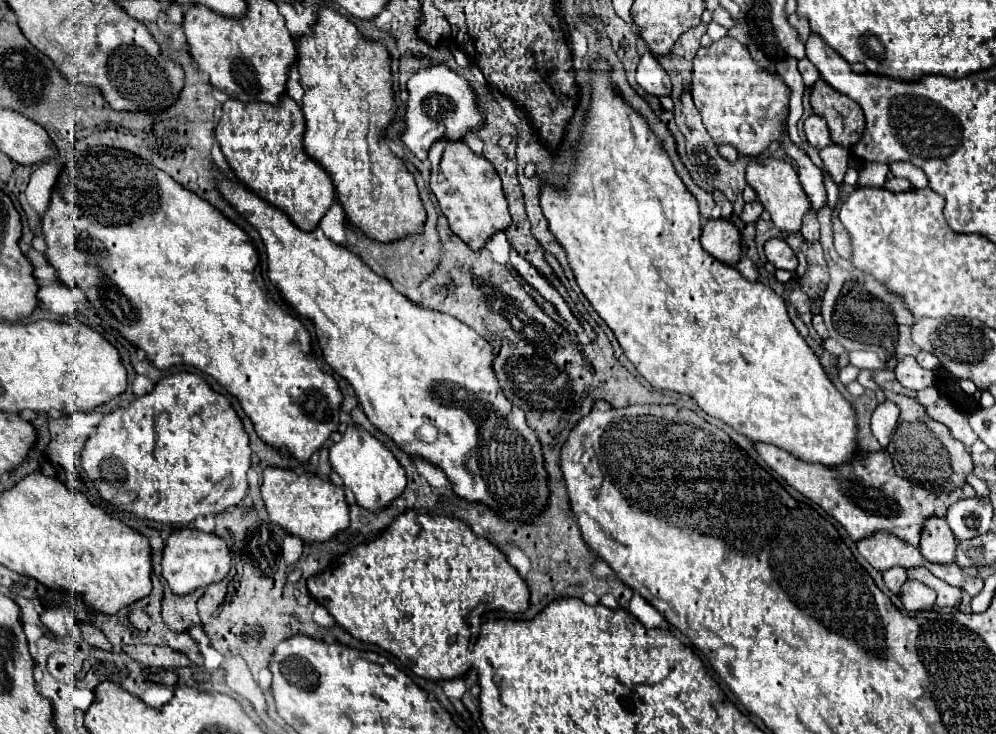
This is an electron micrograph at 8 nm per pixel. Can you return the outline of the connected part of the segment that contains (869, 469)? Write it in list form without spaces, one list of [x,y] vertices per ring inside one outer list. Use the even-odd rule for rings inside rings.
[[[756,444],[756,450],[760,452],[762,460],[772,470],[776,470],[792,488],[796,488],[800,494],[804,494],[806,498],[822,506],[832,518],[836,518],[846,528],[846,532],[854,542],[864,540],[866,536],[872,536],[882,530],[898,536],[900,540],[912,546],[918,546],[926,520],[946,518],[946,508],[950,504],[956,504],[962,498],[976,496],[970,484],[954,490],[952,494],[934,494],[924,490],[918,484],[910,484],[906,478],[896,476],[892,458],[886,450],[870,454],[868,458],[858,456],[854,462],[842,468],[808,464],[784,452],[782,448],[776,448],[770,444]]]

